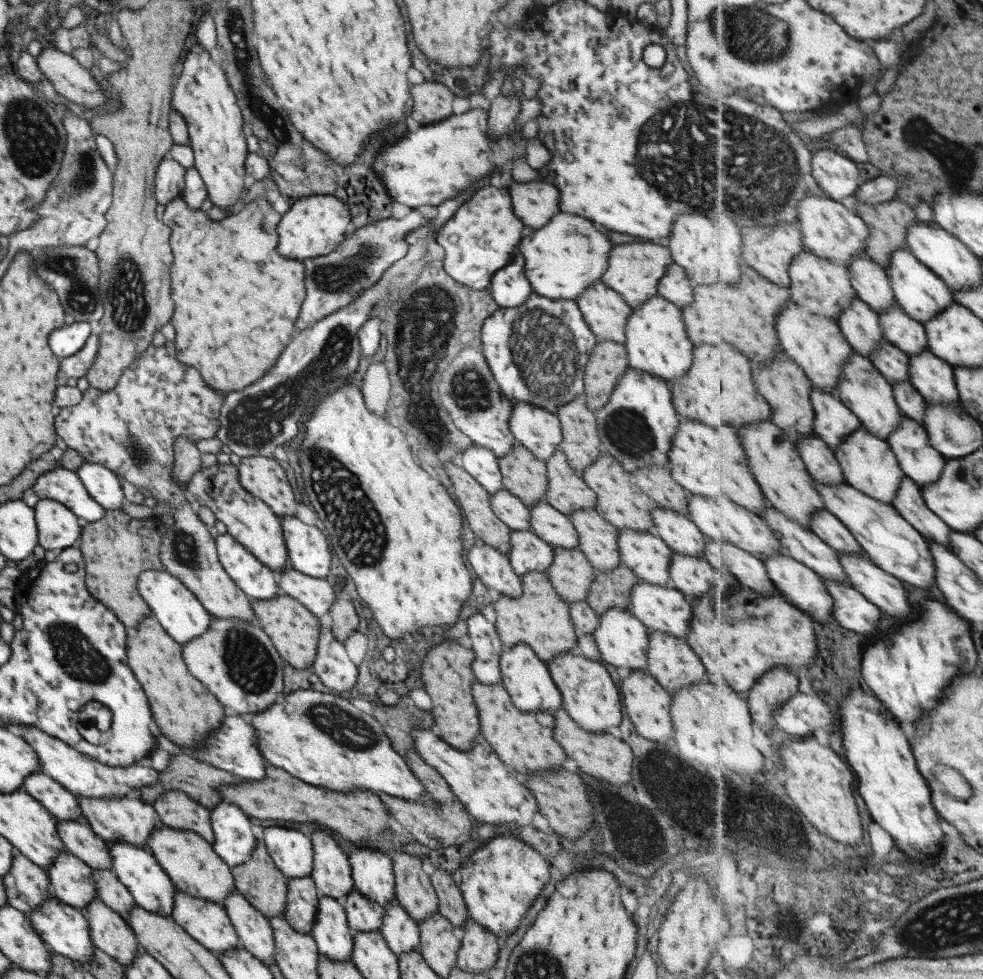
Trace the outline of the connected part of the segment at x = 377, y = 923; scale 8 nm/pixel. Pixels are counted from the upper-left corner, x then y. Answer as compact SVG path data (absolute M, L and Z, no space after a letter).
M351 890L340 901L346 914L347 926L353 932L373 932L381 928L383 908L367 896Z

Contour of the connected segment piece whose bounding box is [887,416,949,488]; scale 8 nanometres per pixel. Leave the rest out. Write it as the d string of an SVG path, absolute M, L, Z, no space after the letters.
M903 416L899 430L895 430L887 442L894 449L906 476L913 478L920 488L941 480L949 458L930 443L923 424Z

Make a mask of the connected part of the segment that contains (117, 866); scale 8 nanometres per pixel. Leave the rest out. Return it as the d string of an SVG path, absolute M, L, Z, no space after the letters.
M107 842L106 844L109 847L109 855L111 855L111 871L117 880L127 887L136 906L147 910L147 912L155 912L159 916L171 917L173 896L175 896L174 884L169 880L159 863L154 860L151 852L125 842Z

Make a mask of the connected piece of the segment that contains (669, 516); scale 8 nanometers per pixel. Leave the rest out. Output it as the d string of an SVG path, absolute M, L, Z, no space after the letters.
M656 504L651 510L652 532L663 540L672 552L703 557L705 536L687 516Z

